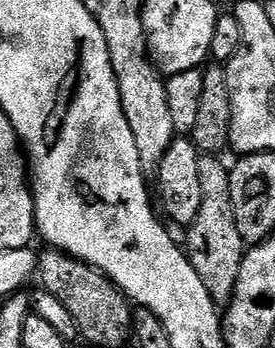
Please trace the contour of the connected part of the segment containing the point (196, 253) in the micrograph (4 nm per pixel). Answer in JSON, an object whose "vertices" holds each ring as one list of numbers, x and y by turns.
{"vertices":[[216,156,201,157,198,164,198,184,202,184,202,204,196,213,196,219,187,227,188,246,186,253,198,280,206,288,211,301,226,304,232,298,238,284,238,272,246,253,246,243,238,232,234,220,234,204,230,200,229,167,220,163]]}

